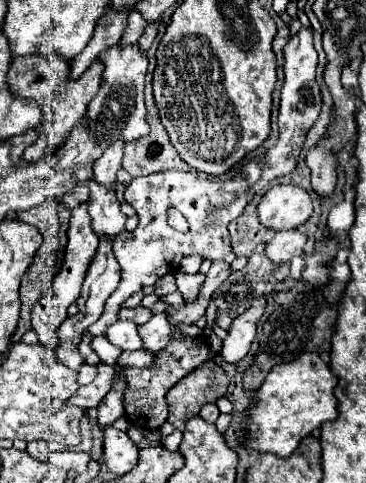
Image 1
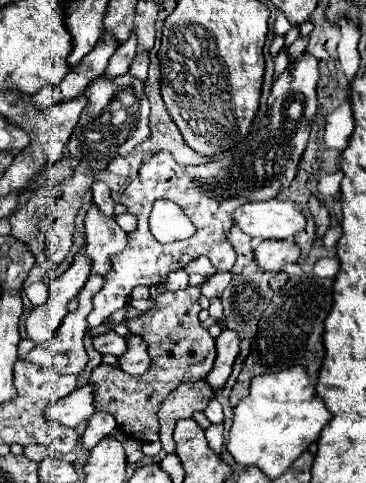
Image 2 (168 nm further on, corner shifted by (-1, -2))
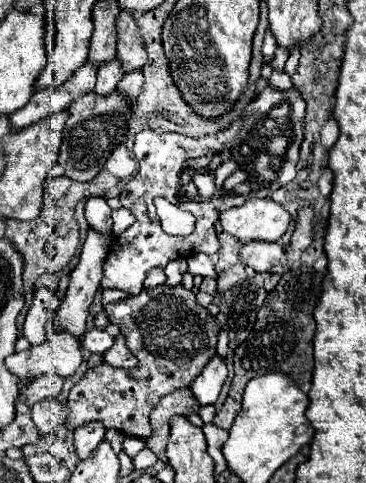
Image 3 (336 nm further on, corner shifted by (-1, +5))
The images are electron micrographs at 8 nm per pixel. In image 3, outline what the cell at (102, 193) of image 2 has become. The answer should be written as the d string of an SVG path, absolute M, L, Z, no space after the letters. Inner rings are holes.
M104 197L86 199L84 217L86 217L90 229L94 229L96 233L102 233L102 235L112 233L112 217L110 217L110 213L112 213L112 209L108 207Z

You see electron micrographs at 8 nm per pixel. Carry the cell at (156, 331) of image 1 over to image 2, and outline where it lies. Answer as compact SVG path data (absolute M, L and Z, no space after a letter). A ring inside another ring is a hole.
M128 334L126 342L128 342L128 352L118 358L120 368L132 376L140 376L142 372L150 368L150 356L148 356L146 342L142 342L142 338L134 334Z

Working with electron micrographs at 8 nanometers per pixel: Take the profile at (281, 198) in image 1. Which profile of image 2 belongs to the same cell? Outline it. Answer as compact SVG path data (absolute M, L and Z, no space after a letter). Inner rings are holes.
M256 200L234 210L234 222L252 238L284 240L306 228L306 216L290 200Z

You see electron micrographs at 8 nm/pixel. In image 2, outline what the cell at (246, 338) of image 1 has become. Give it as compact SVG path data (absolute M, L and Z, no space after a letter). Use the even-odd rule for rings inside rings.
M228 328L222 330L222 334L216 338L216 362L206 380L212 384L212 388L220 388L226 384L228 376L232 374L232 366L240 354L240 340L236 332L230 332Z

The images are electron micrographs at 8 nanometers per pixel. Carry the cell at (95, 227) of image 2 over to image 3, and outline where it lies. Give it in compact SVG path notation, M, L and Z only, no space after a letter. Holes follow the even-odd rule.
M92 229L88 231L88 237L86 237L86 241L82 245L80 261L78 261L76 269L70 273L70 283L68 283L62 307L60 307L58 315L54 315L54 321L50 321L50 325L48 325L48 337L54 335L54 333L70 333L74 337L80 337L80 335L86 333L88 311L90 311L94 293L96 293L96 289L100 285L100 279L102 279L102 267L104 267L104 259L108 255L110 243L112 243L112 235L104 237L100 233L94 233Z

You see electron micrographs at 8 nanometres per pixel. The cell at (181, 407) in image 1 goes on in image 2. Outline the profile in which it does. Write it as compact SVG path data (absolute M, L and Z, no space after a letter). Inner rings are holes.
M206 380L180 384L170 396L162 402L158 410L160 418L160 442L164 452L174 452L176 444L172 438L174 426L180 418L192 418L192 412L204 410L214 398L214 388Z

